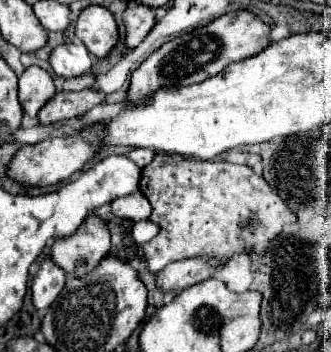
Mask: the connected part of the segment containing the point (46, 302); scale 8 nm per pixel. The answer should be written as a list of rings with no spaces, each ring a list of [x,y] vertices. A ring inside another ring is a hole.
[[[44,259],[40,263],[38,273],[32,279],[32,303],[38,311],[46,311],[54,299],[64,289],[64,273],[54,265],[52,259]]]

